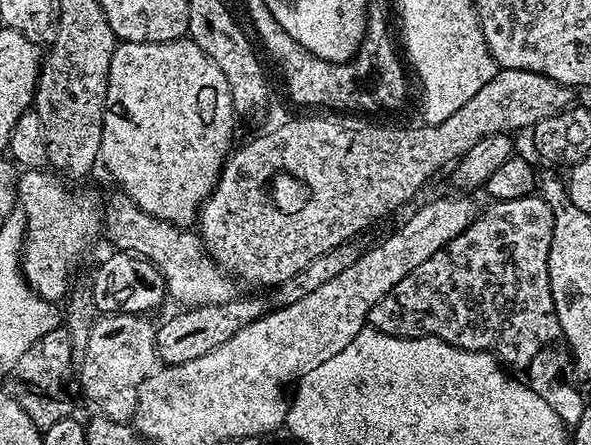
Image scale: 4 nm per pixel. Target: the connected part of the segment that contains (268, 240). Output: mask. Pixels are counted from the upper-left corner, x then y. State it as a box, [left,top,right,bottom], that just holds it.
[200,69,572,288]

